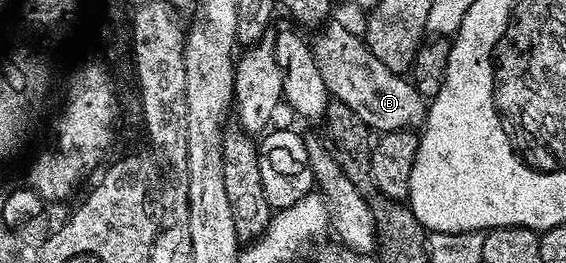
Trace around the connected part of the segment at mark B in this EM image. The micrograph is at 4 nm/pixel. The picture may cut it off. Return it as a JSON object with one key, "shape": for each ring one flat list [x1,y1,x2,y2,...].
{"shape":[[331,21,325,27,327,30,312,42,314,59,320,68,320,76,324,76,324,84,330,90,331,95,337,101,348,104,348,108,352,108,352,112,356,112,356,116,360,116,360,120,364,120,364,124,369,126,371,131,387,134,393,130,414,130,421,127,426,121,428,106,425,101,420,100,419,92,413,81,409,77,384,68,384,64,380,64,380,60,372,56,372,52,359,35,357,38,348,27,333,22]]}

